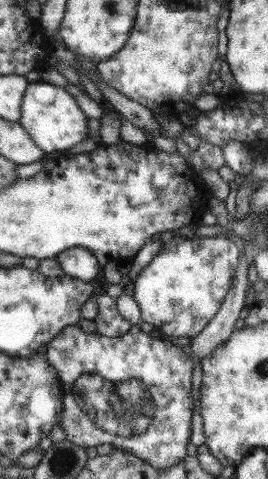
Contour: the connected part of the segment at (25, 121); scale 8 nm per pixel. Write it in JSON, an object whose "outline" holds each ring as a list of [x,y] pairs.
{"outline":[[[35,81],[29,84],[20,123],[30,133],[36,145],[40,149],[44,149],[46,153],[66,152],[76,143],[82,143],[86,137],[91,137],[91,132],[88,130],[89,119],[68,89],[44,81]]]}

